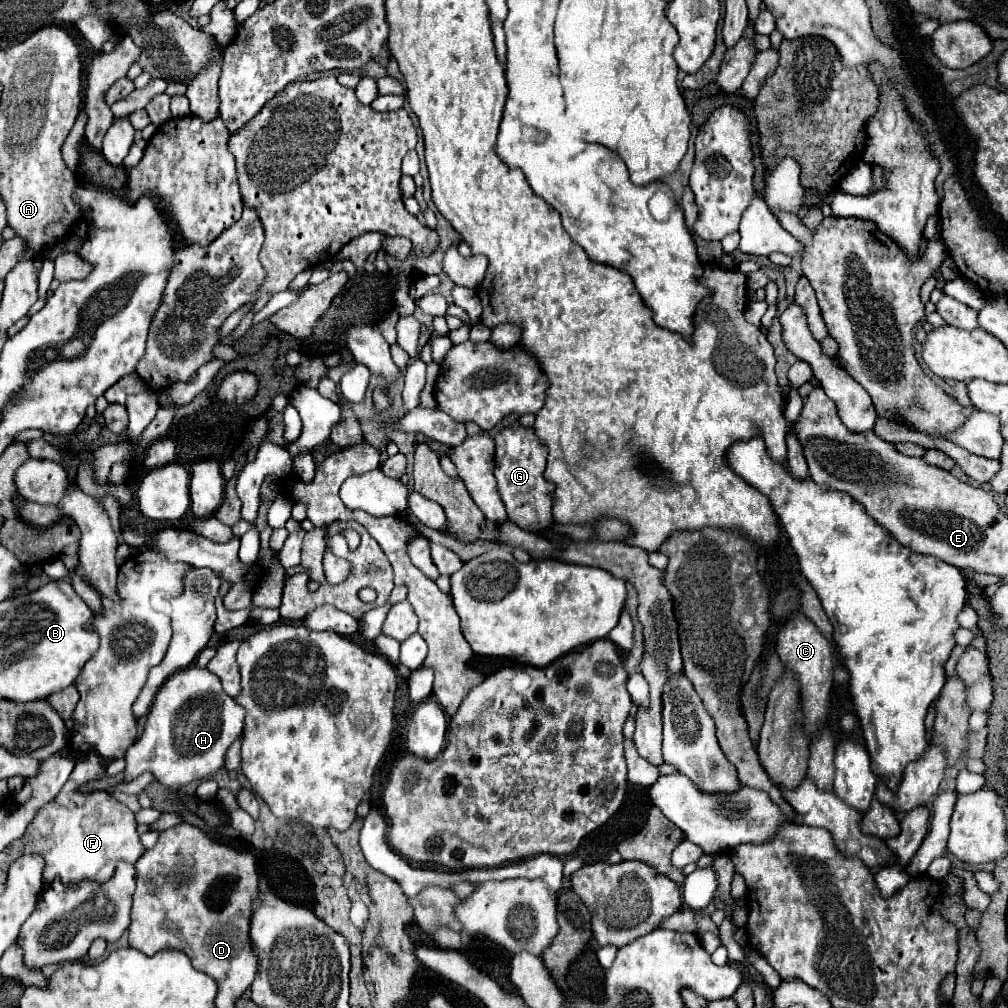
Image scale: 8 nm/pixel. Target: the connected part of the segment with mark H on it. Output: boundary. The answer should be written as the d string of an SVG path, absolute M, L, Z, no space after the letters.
M188 667L172 675L158 691L142 737L124 755L126 779L150 771L168 791L182 791L204 777L212 779L226 759L228 747L244 729L244 709L224 693L220 679L206 669Z

